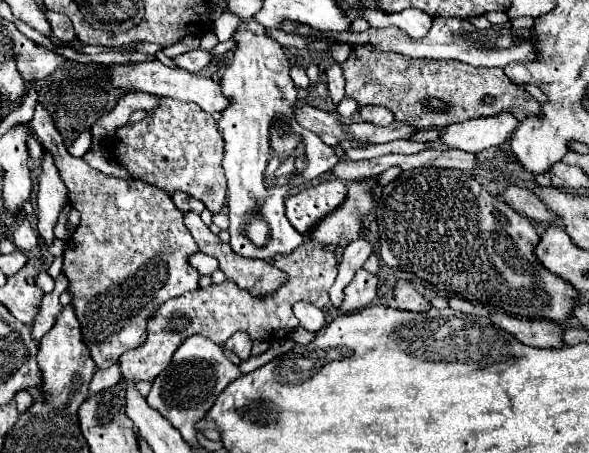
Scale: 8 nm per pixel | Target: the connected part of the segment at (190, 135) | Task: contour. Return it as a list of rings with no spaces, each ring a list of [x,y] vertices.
[[[161,97],[157,109],[139,123],[127,123],[111,143],[115,159],[133,177],[139,177],[167,193],[177,189],[197,197],[211,213],[219,213],[225,203],[227,179],[223,173],[223,139],[213,115],[201,111],[195,103]]]

